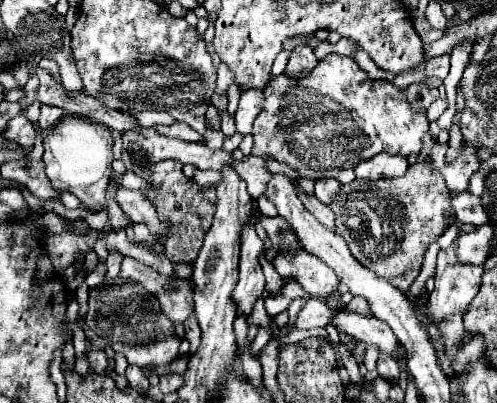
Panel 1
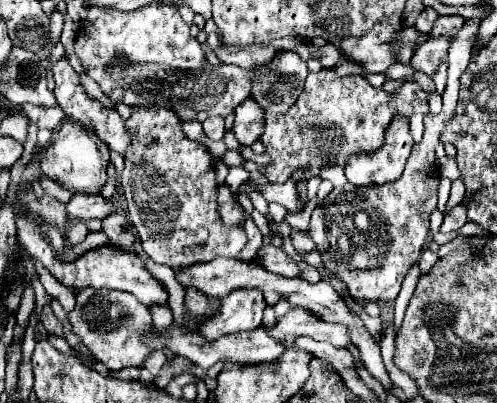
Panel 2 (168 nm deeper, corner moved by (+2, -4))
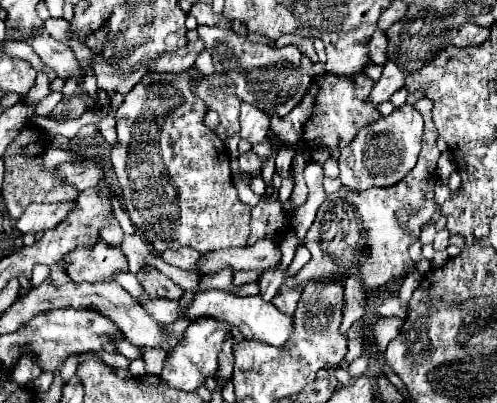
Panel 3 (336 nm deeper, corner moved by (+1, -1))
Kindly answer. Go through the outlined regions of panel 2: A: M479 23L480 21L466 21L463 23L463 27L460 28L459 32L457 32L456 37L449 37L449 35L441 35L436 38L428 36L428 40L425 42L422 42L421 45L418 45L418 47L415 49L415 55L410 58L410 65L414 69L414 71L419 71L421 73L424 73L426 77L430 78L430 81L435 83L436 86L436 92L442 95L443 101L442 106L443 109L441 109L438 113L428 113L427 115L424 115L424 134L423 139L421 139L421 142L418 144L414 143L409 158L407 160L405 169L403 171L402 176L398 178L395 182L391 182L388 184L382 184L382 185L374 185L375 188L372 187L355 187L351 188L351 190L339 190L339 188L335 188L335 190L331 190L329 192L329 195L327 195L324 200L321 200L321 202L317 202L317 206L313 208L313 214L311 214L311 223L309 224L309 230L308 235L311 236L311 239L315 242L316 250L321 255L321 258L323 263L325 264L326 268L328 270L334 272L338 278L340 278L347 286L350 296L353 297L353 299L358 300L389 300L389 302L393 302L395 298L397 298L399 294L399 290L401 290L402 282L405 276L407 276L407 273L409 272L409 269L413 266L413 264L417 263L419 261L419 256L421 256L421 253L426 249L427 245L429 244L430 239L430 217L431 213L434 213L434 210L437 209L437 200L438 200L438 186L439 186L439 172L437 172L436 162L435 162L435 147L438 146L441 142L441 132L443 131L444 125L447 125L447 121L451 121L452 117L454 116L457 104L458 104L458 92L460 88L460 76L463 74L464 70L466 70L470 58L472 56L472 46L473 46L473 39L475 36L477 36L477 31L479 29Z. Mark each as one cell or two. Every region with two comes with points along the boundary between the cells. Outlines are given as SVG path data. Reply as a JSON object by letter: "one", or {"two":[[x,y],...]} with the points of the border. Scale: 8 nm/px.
{"A":{"two":[[454,37],[447,51],[446,86],[442,94]]}}

